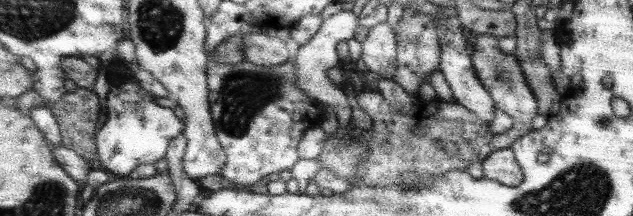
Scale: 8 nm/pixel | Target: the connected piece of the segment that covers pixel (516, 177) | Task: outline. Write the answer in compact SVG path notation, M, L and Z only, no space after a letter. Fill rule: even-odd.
M511 148L491 152L482 166L486 179L501 181L511 188L519 186L524 180L522 167Z

